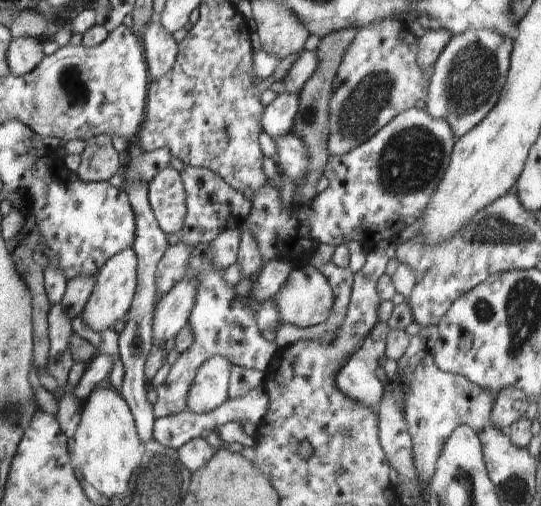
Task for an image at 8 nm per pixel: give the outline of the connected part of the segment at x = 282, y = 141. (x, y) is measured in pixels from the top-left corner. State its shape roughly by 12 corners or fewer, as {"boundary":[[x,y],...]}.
{"boundary":[[292,133],[275,137],[276,165],[298,187],[309,164]]}

